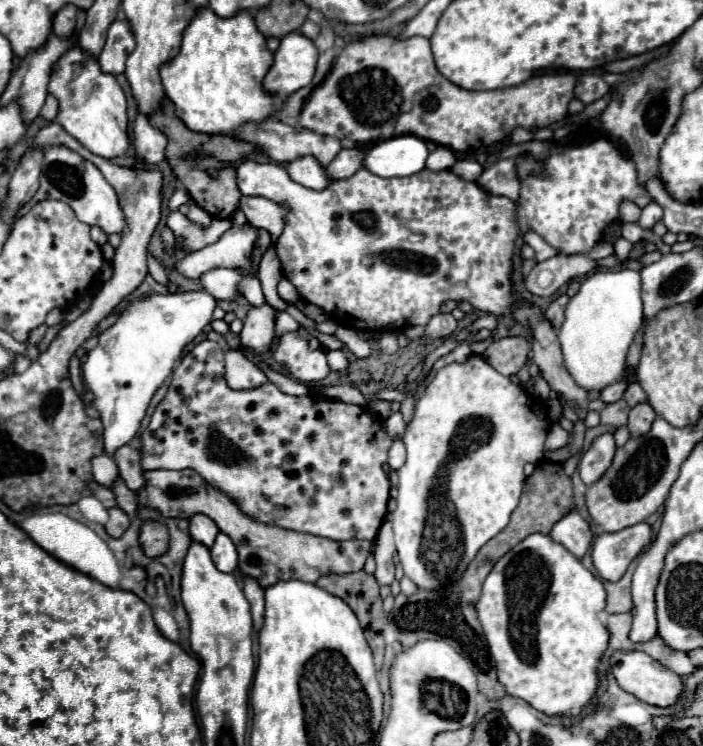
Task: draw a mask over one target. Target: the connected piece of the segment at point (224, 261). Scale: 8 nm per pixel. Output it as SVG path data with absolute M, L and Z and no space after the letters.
M242 225L242 227L232 227L228 229L216 243L194 251L186 253L184 259L174 263L174 271L178 271L184 277L198 279L202 273L214 269L214 267L242 267L248 269L250 257L252 257L252 247L256 243L256 229L252 225Z

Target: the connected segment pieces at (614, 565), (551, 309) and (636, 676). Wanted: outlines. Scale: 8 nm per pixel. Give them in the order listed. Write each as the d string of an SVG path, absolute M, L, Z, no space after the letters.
M638 523L618 533L602 533L592 543L592 563L598 575L616 583L628 569L628 565L646 549L652 541L652 527Z
M560 295L560 297L554 299L554 301L548 305L548 309L546 309L546 317L548 317L548 321L550 321L556 329L560 329L562 321L564 321L564 307L566 307L566 303L568 303L568 295Z
M614 651L610 657L610 667L612 667L612 675L614 675L616 683L624 691L632 693L634 697L638 697L640 701L650 703L650 705L658 705L658 707L674 705L684 691L682 677L668 671L666 667L662 667L658 661L654 661L644 651Z

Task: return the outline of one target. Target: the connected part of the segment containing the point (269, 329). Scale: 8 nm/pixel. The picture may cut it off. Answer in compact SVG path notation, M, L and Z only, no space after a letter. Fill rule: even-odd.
M268 303L260 307L250 307L244 319L244 329L240 333L242 345L254 353L264 353L270 349L274 339L274 307Z

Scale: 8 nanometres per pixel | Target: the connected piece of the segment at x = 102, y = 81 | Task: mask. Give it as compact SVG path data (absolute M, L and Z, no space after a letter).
M74 47L66 55L62 55L52 69L48 93L52 93L58 99L56 123L60 123L86 149L104 159L126 155L130 143L126 95L118 85L116 77L104 73L90 53L86 53L80 47Z

